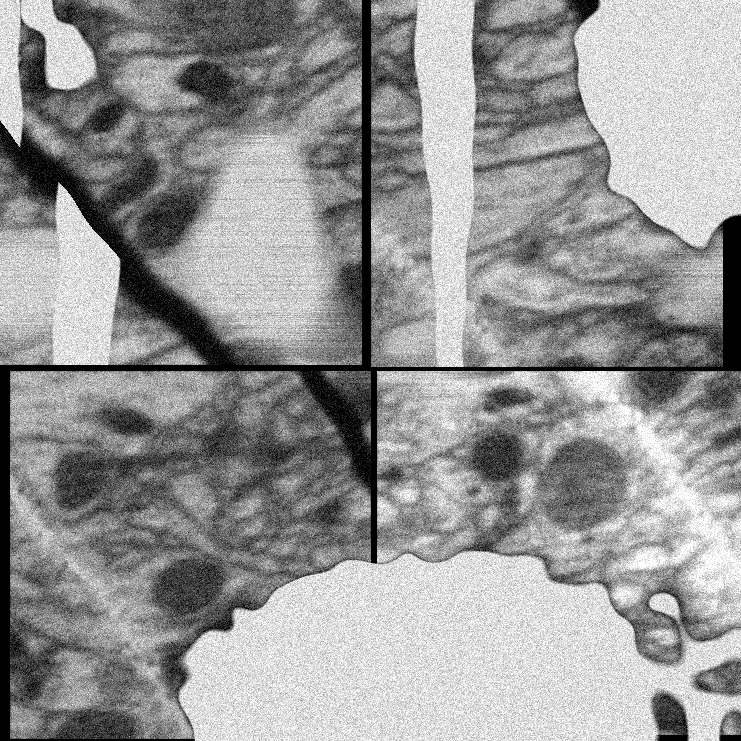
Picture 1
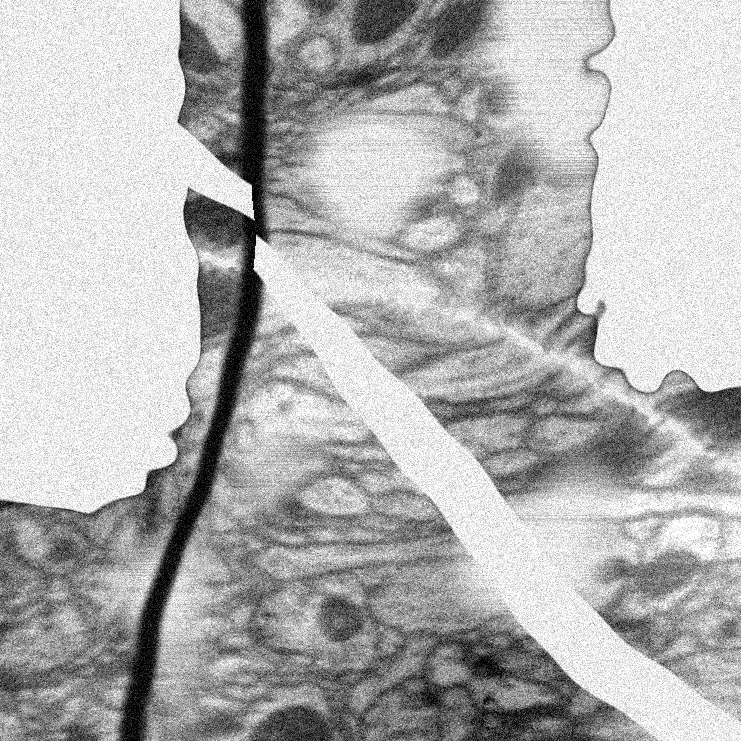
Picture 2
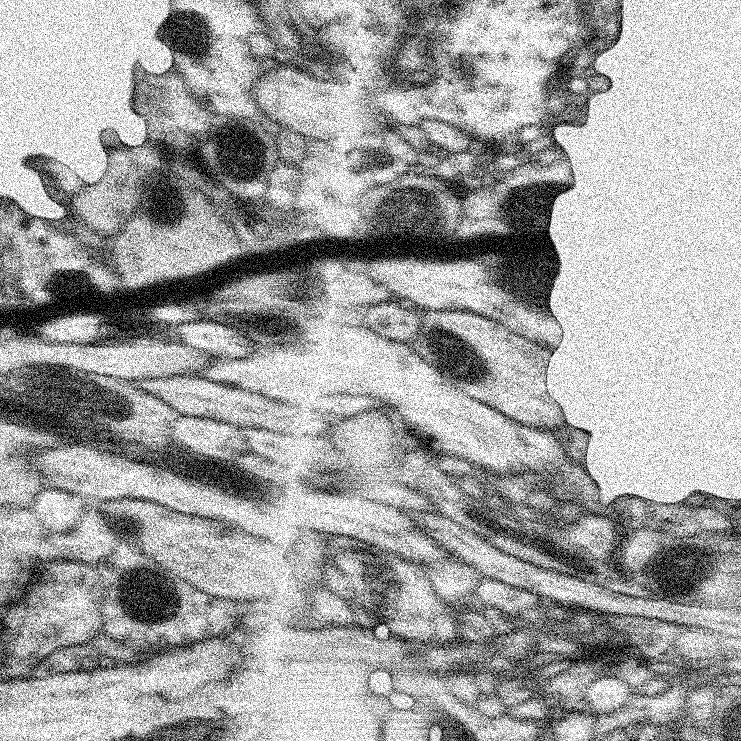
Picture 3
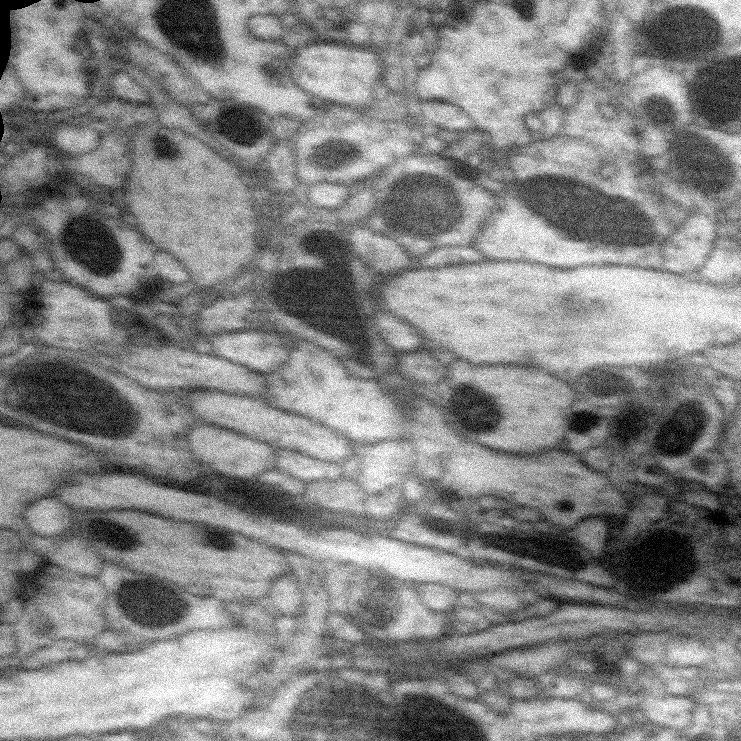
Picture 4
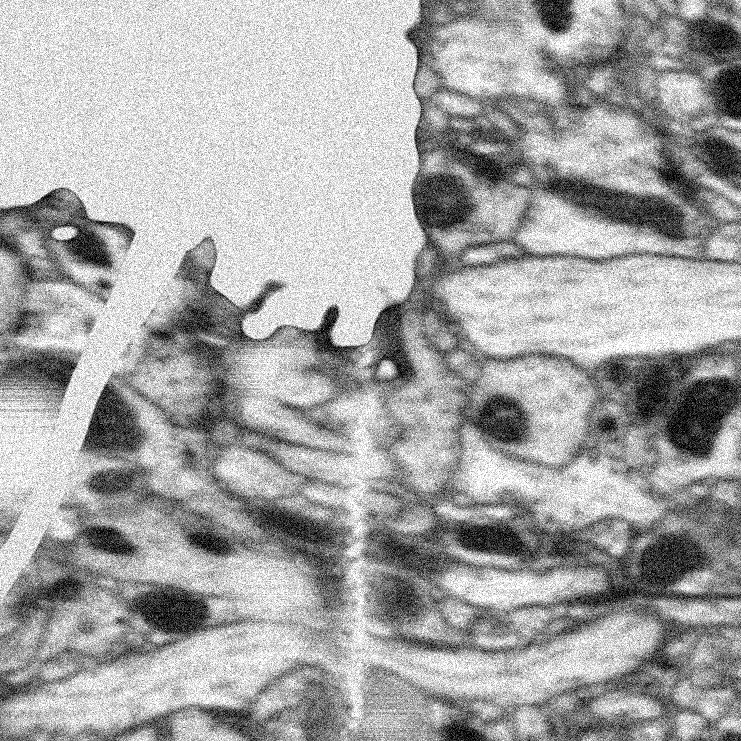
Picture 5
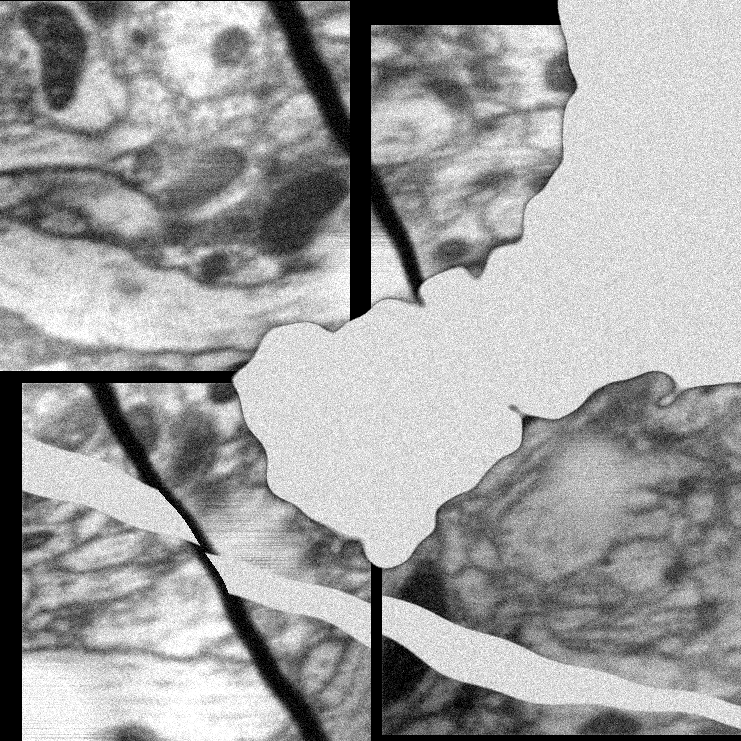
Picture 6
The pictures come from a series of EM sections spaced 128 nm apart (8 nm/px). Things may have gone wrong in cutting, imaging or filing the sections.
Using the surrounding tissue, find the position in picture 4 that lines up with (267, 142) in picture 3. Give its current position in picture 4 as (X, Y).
(269, 111)

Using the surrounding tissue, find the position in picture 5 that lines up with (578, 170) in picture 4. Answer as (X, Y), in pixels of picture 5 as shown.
(602, 167)

